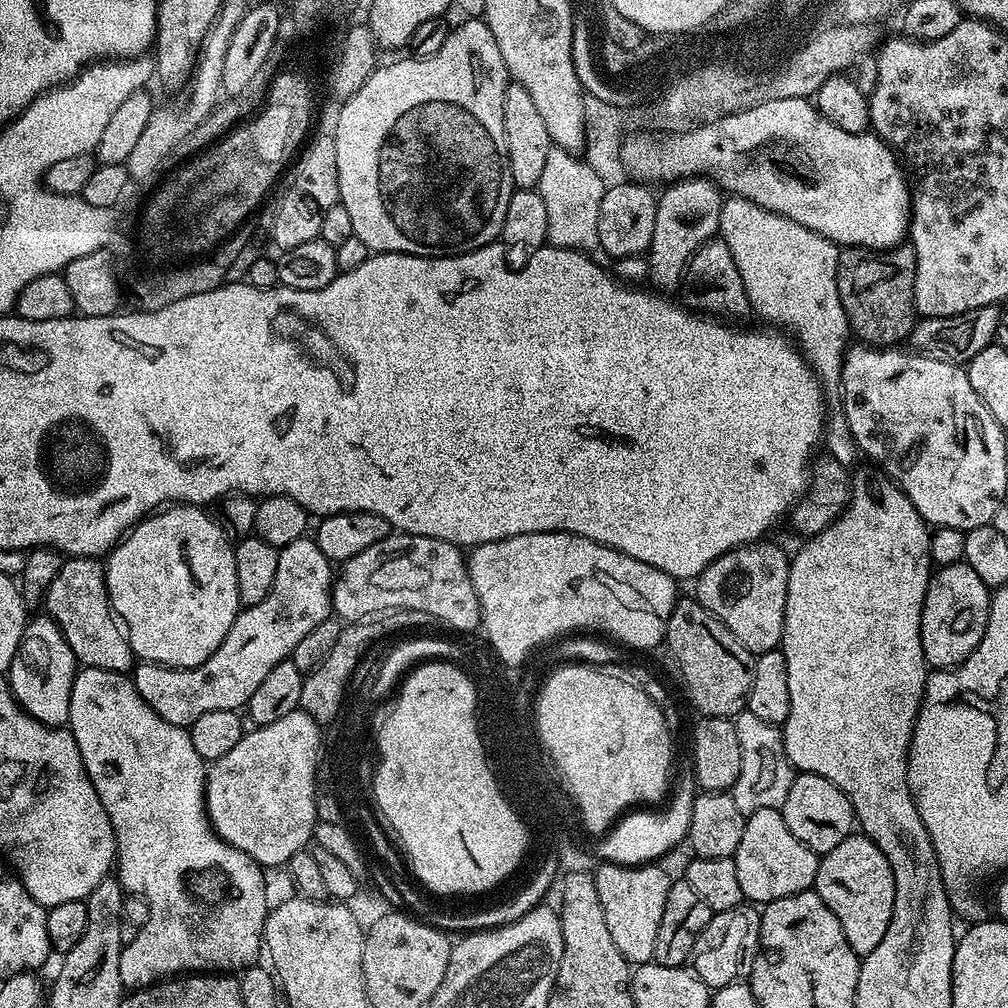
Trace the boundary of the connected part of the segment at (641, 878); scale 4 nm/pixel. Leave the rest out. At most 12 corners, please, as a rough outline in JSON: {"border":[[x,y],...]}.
{"border":[[648,864],[594,875],[614,946],[649,963],[674,882]]}

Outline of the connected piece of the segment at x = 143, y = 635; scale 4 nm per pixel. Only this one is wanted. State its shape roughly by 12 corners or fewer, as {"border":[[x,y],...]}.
{"border":[[195,504],[139,521],[104,581],[133,657],[196,668],[242,605]]}

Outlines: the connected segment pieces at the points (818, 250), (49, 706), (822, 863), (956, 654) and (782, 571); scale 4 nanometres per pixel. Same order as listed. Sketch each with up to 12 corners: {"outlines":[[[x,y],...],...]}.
{"outlines":[[[741,196],[721,203],[753,313],[825,389],[850,340],[841,249]],[[47,614],[24,625],[6,679],[39,724],[68,724],[74,650]],[[863,834],[819,857],[814,891],[869,956],[894,910],[890,862]],[[966,562],[937,567],[922,606],[932,670],[982,642],[992,598]],[[789,553],[722,554],[695,599],[754,654],[781,647]]]}

